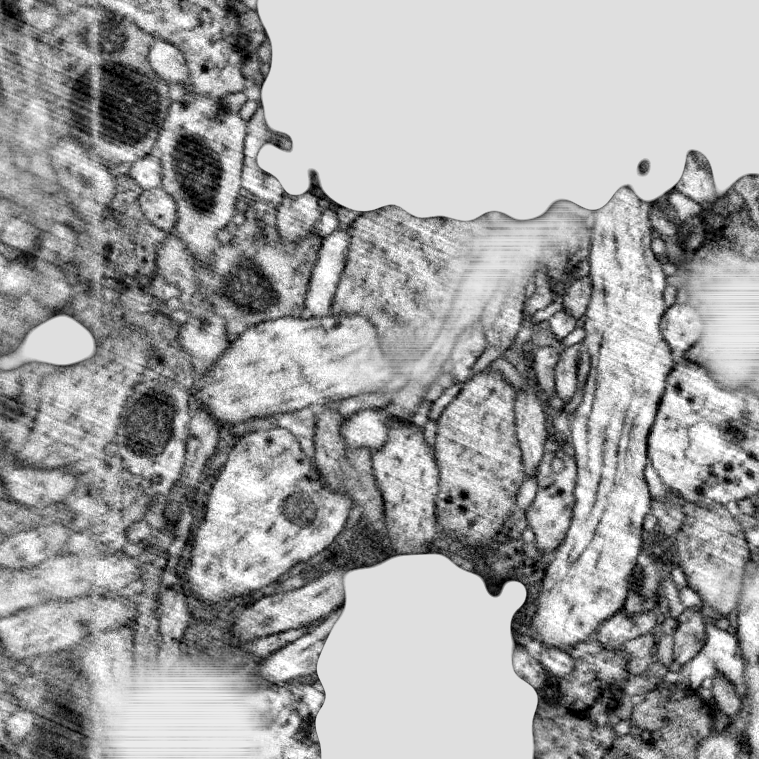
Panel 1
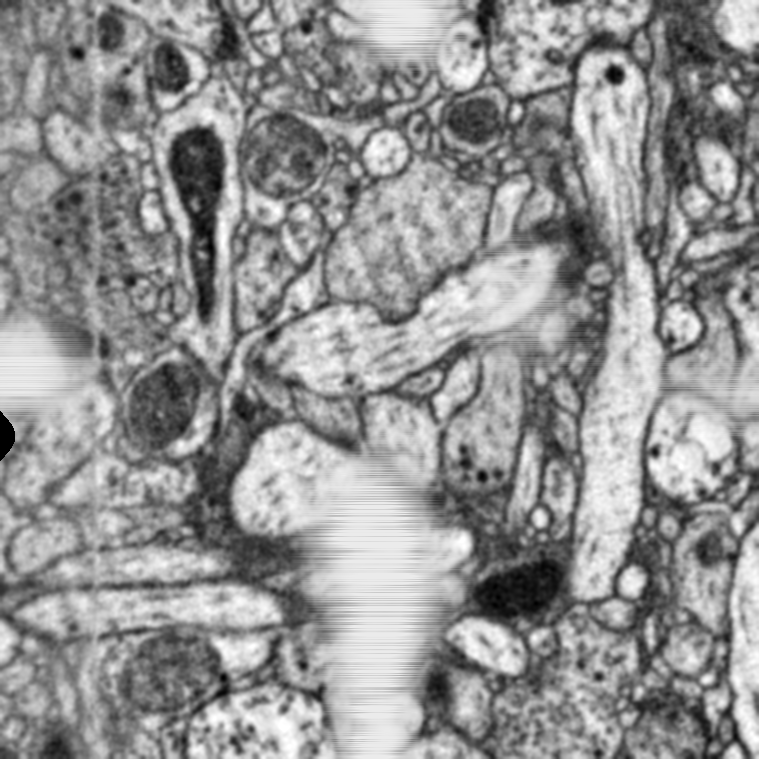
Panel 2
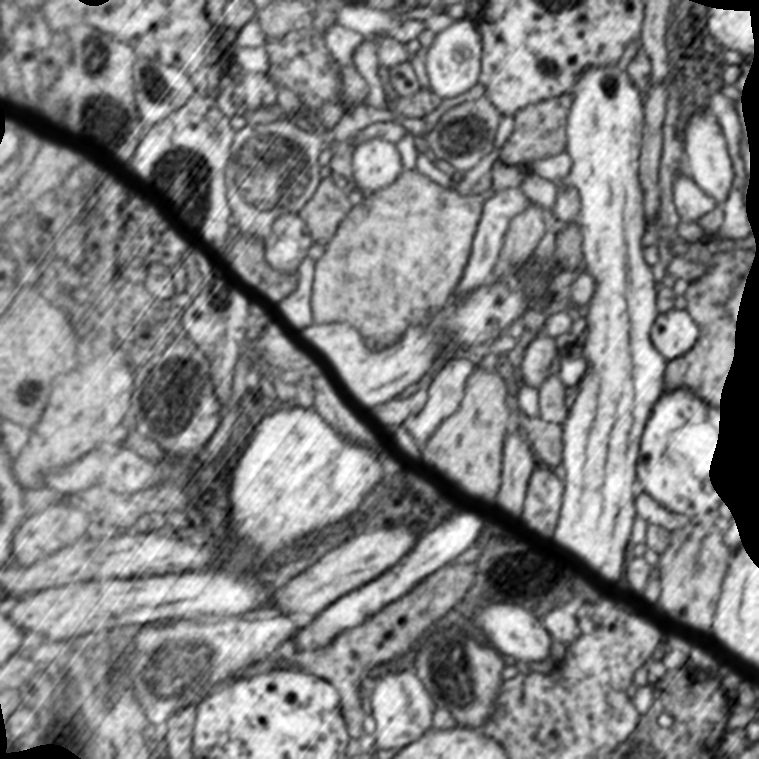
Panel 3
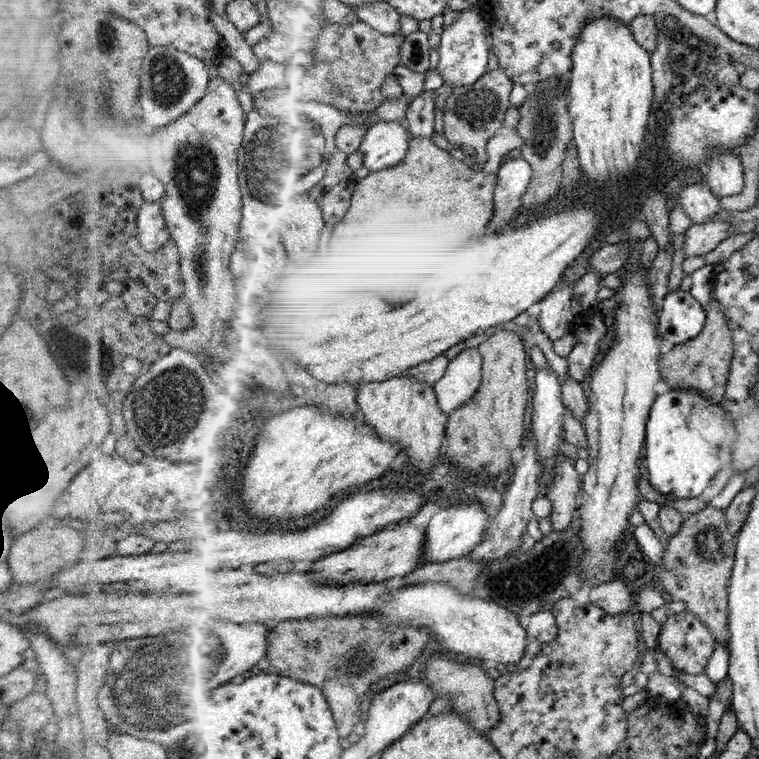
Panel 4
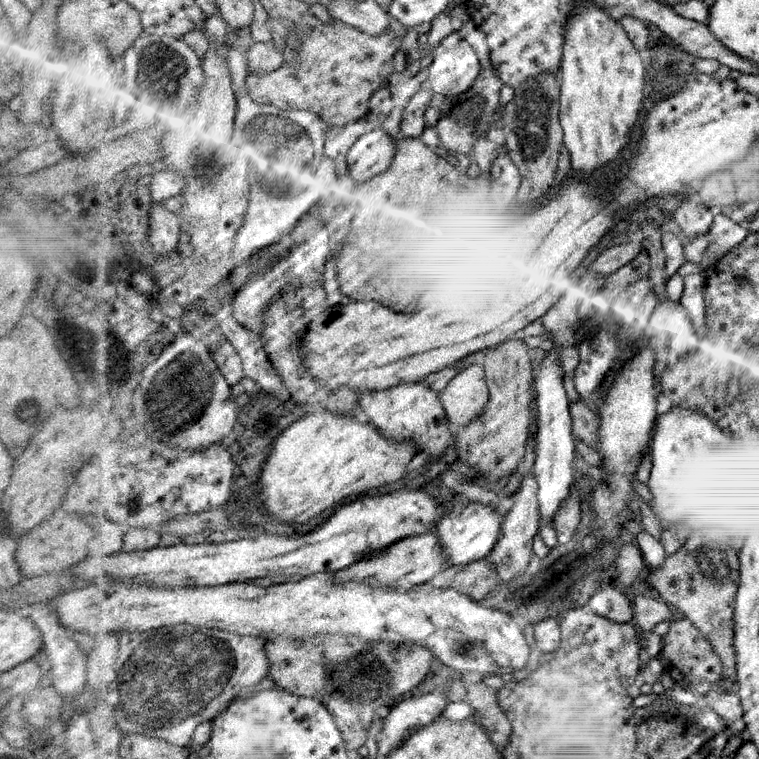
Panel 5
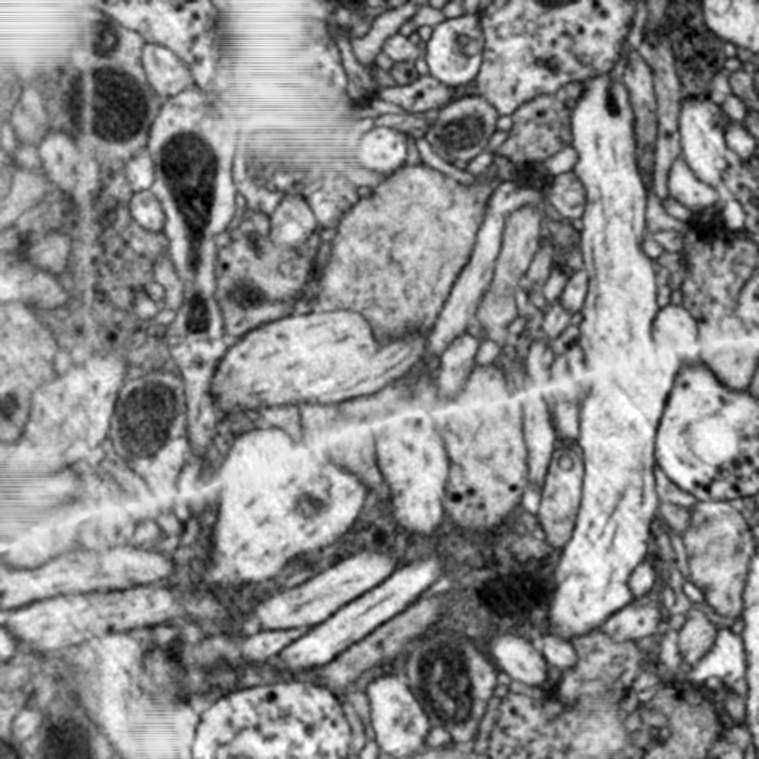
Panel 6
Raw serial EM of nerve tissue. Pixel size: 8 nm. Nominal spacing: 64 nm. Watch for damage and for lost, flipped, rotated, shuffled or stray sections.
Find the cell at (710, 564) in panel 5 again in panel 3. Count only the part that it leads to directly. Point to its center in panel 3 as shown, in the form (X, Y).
(694, 567)

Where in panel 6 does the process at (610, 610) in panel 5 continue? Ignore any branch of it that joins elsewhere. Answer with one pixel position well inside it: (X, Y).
(631, 623)

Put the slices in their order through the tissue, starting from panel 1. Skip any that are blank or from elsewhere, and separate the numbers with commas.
1, 6, 3, 2, 4, 5

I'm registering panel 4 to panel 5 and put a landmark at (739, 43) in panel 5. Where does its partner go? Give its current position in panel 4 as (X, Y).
(747, 36)

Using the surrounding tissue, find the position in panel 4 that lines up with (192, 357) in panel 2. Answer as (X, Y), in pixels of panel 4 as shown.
(191, 367)

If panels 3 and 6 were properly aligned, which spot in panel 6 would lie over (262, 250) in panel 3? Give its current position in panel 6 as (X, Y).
(269, 235)

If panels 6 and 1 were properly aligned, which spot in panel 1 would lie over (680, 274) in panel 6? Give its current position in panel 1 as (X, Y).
(687, 272)

